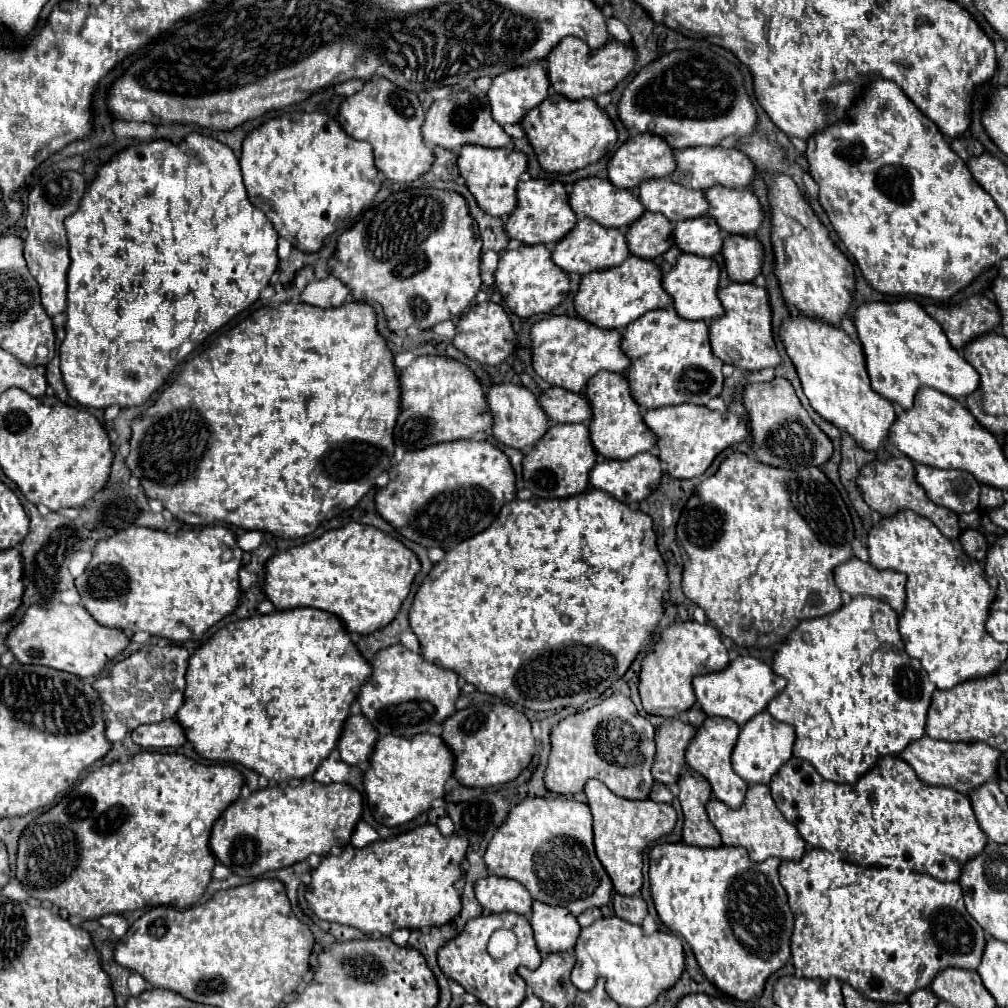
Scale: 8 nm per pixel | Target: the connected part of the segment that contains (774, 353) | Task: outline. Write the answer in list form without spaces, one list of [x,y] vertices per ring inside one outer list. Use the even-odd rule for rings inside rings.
[[[730,284],[726,288],[720,288],[718,296],[726,314],[710,322],[710,344],[714,356],[746,372],[776,368],[782,364],[772,336],[772,308],[766,288],[756,284]]]

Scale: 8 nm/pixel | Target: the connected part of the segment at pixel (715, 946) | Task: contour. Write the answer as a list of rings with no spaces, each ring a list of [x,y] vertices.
[[[678,842],[658,844],[650,852],[650,892],[660,920],[690,944],[704,976],[716,988],[740,1002],[760,998],[768,976],[786,966],[790,960],[794,914],[790,912],[786,890],[780,884],[780,864],[782,860],[778,858],[752,862],[748,852],[740,846],[696,848]]]

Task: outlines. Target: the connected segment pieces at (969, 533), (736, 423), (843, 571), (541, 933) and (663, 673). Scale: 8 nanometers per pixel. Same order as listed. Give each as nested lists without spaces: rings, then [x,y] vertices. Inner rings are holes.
[[[966,528],[966,530],[962,532],[962,536],[960,536],[960,546],[962,546],[970,556],[974,556],[974,558],[978,558],[980,562],[984,562],[986,552],[988,552],[988,542],[986,542],[986,538],[984,538],[982,532]]]
[[[680,404],[680,406],[664,406],[646,410],[644,414],[646,426],[658,436],[658,458],[666,464],[674,478],[698,478],[702,476],[714,458],[734,446],[750,438],[750,420],[746,416],[736,416],[732,412],[716,412],[708,406],[694,406],[694,404]]]
[[[852,558],[834,570],[838,588],[854,596],[870,596],[888,602],[898,614],[906,608],[906,576],[894,570],[876,570],[872,564]]]
[[[542,902],[532,904],[530,924],[534,928],[536,946],[542,954],[574,952],[574,942],[578,942],[578,932],[582,930],[576,916],[566,912],[566,908]]]
[[[696,620],[676,622],[662,632],[660,642],[654,644],[642,660],[640,698],[644,710],[662,718],[674,718],[688,712],[696,704],[692,680],[702,674],[724,670],[728,664],[728,648],[722,644],[720,632],[712,624],[698,624]]]

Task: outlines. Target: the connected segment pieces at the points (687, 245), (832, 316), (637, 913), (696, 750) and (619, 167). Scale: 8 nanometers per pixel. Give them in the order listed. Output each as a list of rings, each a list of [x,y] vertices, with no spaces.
[[[708,216],[682,220],[674,224],[674,242],[686,254],[698,254],[704,258],[718,256],[722,252],[722,240],[726,234]]]
[[[770,174],[770,206],[772,206],[772,246],[776,256],[776,278],[782,286],[782,296],[788,306],[802,316],[818,318],[832,326],[848,316],[854,292],[854,264],[830,240],[826,226],[818,220],[808,200],[800,194],[794,180],[786,174]]]
[[[616,894],[612,902],[614,902],[614,910],[616,910],[618,918],[628,920],[630,924],[642,926],[644,916],[648,914],[648,906],[646,906],[646,902],[640,896],[622,896],[622,894]]]
[[[706,718],[706,722],[696,730],[696,736],[692,744],[686,750],[686,762],[692,770],[700,772],[712,786],[712,792],[718,800],[728,804],[730,808],[740,808],[742,800],[746,798],[748,784],[736,776],[734,768],[730,766],[730,756],[734,750],[734,744],[738,740],[740,726],[734,724],[734,720],[722,720],[722,718]]]
[[[636,134],[630,140],[626,140],[614,152],[612,160],[608,162],[608,180],[618,188],[632,190],[638,184],[642,184],[644,178],[650,180],[650,178],[666,178],[666,176],[670,176],[670,172],[674,172],[674,168],[676,168],[674,150],[670,148],[670,144],[666,144],[666,140],[662,140],[662,136]]]

